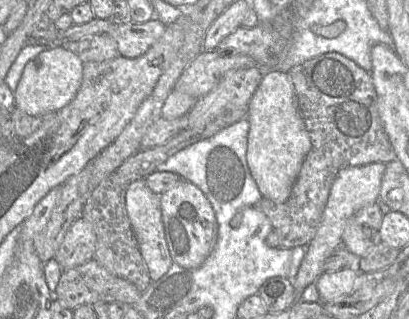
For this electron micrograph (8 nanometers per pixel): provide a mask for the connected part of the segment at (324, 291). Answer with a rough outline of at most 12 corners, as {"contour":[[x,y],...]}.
{"contour":[[343,268],[315,281],[320,303],[345,297],[358,272]]}

